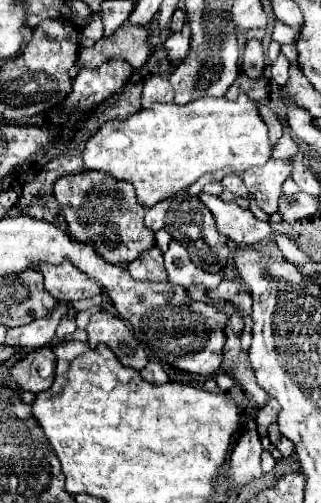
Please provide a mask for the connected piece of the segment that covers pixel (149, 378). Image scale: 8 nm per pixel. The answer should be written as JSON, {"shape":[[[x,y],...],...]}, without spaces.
{"shape":[[[148,362],[148,364],[140,370],[140,376],[142,376],[146,382],[152,382],[152,384],[164,384],[164,382],[168,382],[168,374],[164,372],[164,368],[162,368],[158,362]]]}

